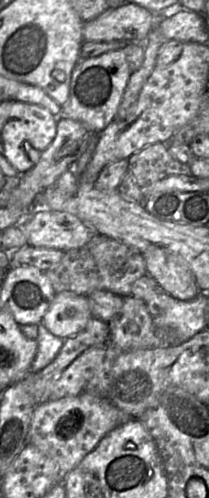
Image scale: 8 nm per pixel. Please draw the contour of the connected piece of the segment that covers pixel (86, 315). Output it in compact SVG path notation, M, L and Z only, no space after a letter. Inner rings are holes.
M64 291L55 294L41 324L53 335L66 339L83 331L91 317L87 295Z

